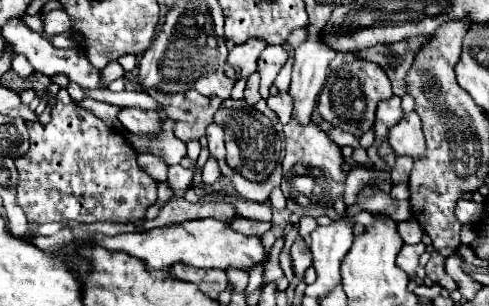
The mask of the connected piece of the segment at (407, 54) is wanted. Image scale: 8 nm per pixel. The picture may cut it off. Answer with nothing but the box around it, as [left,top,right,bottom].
[360,35,430,97]

